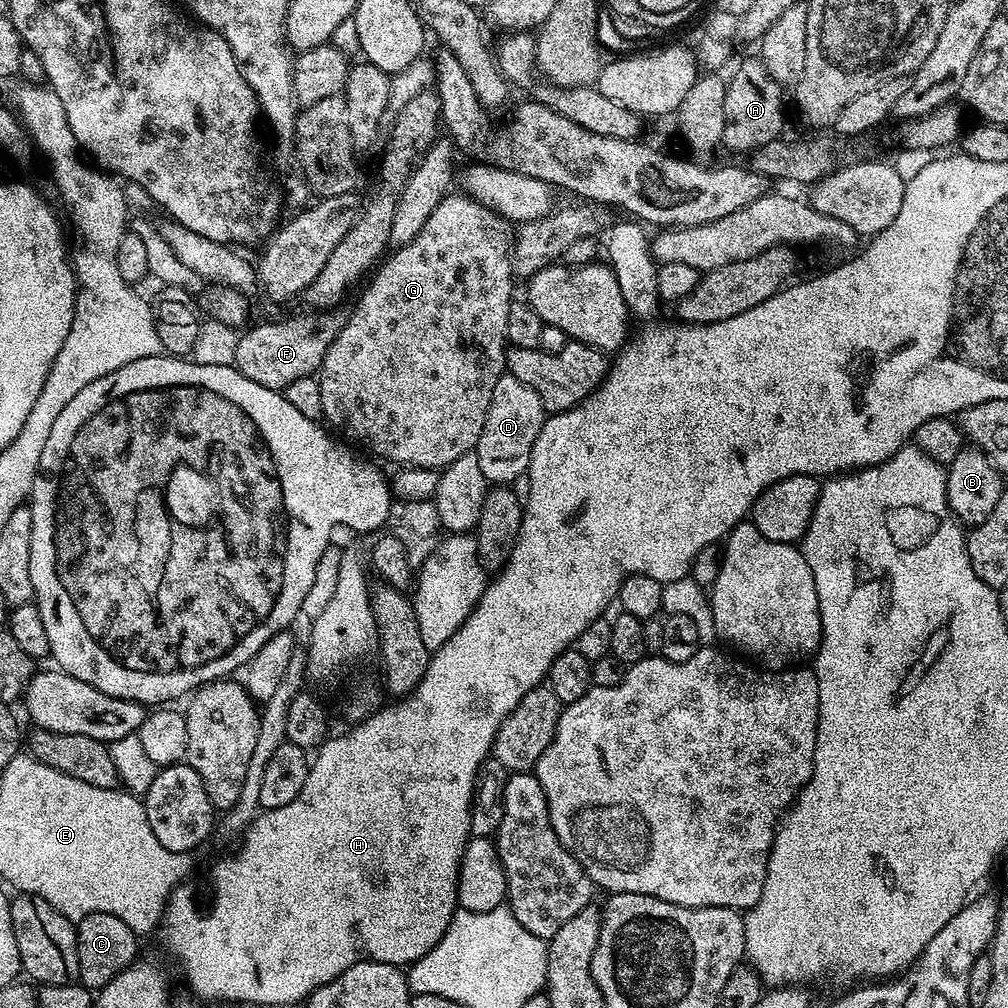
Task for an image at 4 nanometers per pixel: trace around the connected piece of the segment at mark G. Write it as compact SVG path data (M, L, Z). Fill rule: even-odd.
M449 194L440 200L434 214L426 218L426 226L418 230L415 238L404 247L395 249L371 273L370 279L363 285L365 288L360 301L353 306L352 313L350 311L347 313L342 330L326 350L326 358L318 376L322 386L324 420L333 429L341 428L346 435L353 436L362 447L369 448L374 455L400 464L396 466L443 470L458 458L462 458L462 454L475 452L476 443L482 434L482 426L486 426L486 410L490 410L490 398L494 395L494 382L498 382L498 378L506 372L506 349L509 347L506 334L506 314L514 299L514 293L512 293L514 228L503 216L476 203L471 196L459 195Z

